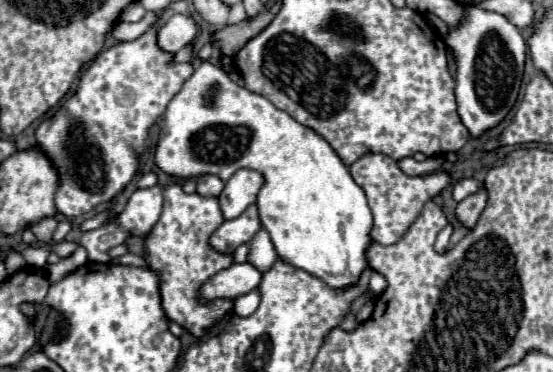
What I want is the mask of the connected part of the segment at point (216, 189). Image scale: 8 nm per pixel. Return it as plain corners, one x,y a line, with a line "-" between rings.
200,177
196,179
198,185
198,195
202,197
218,197
224,189
224,183
218,177

